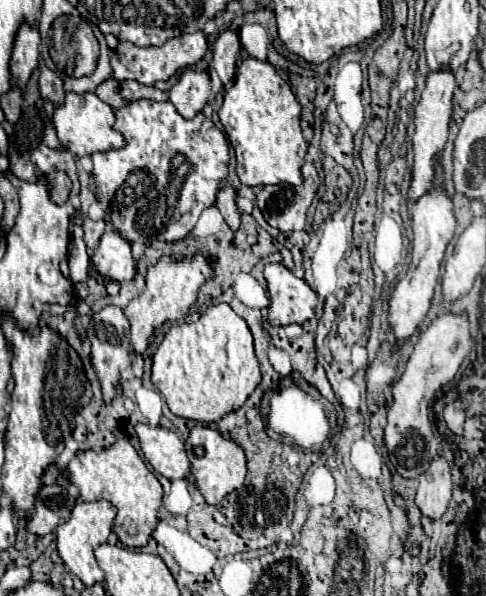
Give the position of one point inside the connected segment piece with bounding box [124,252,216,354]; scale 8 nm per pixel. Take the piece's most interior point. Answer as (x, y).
(172, 285)

